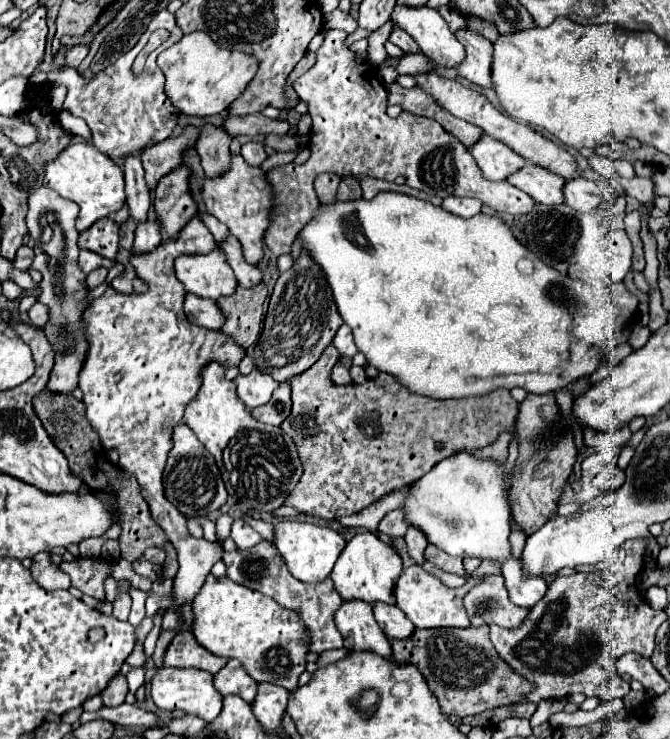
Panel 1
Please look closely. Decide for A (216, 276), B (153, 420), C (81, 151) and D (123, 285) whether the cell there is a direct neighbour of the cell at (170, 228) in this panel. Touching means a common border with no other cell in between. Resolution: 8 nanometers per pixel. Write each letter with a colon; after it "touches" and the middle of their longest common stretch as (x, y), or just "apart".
A: apart
B: touches (179, 229)
C: apart
D: apart

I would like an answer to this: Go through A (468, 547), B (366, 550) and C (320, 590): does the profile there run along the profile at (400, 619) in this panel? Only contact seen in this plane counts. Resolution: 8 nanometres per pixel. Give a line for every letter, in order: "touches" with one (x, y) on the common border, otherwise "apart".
A: apart
B: touches (384, 602)
C: apart

